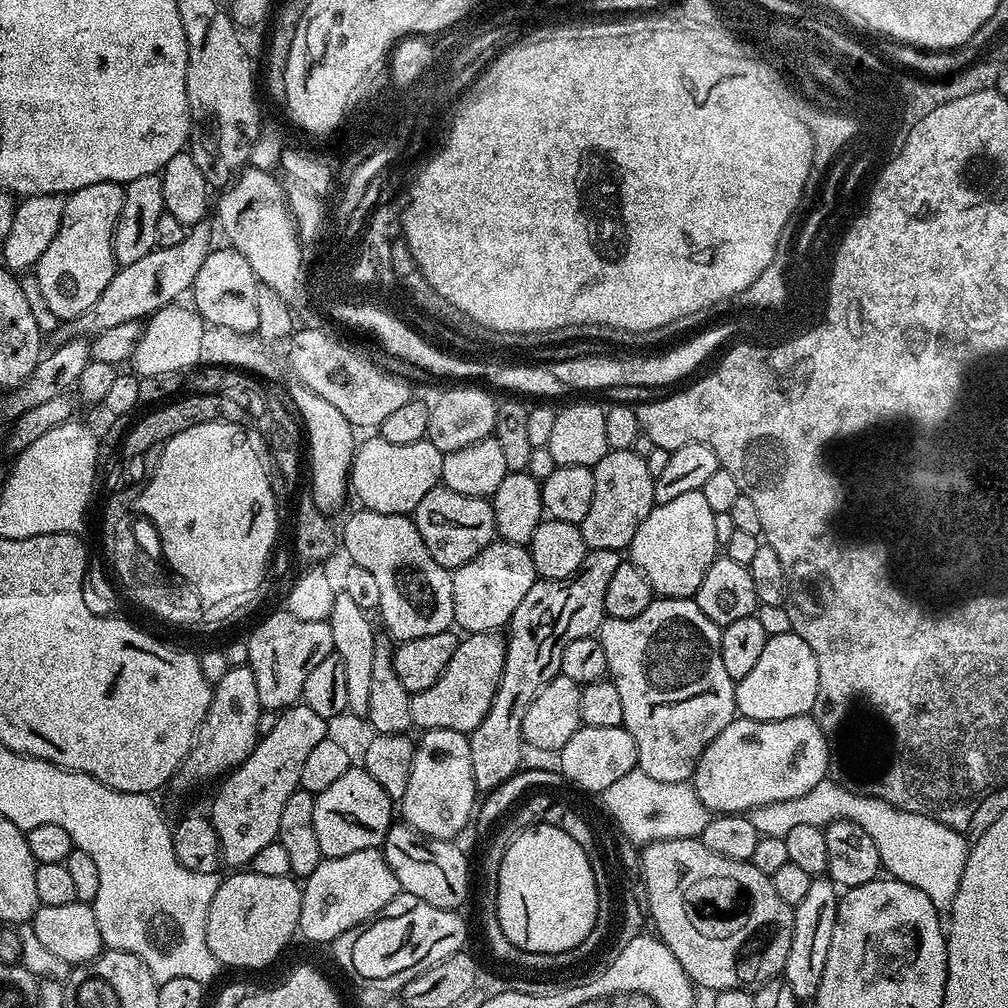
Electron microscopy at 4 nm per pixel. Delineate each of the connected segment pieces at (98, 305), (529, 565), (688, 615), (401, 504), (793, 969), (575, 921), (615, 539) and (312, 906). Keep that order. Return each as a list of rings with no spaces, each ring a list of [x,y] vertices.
[[[201,222],[185,231],[182,242],[159,249],[158,254],[141,258],[138,262],[130,262],[130,266],[125,268],[117,267],[114,278],[110,278],[110,286],[102,290],[98,302],[94,302],[94,306],[82,315],[61,322],[50,333],[51,343],[57,346],[71,340],[100,336],[102,330],[110,330],[110,326],[118,326],[122,322],[147,321],[158,310],[177,303],[180,295],[191,289],[194,278],[198,278],[198,270],[202,270],[202,262],[206,262],[213,247],[212,228],[208,222]]]
[[[493,540],[470,562],[452,572],[455,627],[464,634],[503,629],[537,579],[532,553],[525,545]]]
[[[682,596],[654,598],[650,602],[650,606],[646,606],[646,610],[642,610],[642,614],[638,614],[638,618],[609,616],[600,623],[598,639],[602,650],[606,650],[608,676],[614,682],[614,686],[618,686],[618,694],[622,697],[622,718],[624,719],[622,727],[632,735],[636,743],[637,765],[646,774],[650,774],[650,778],[654,778],[658,782],[689,783],[696,774],[696,763],[702,758],[706,746],[710,746],[710,742],[714,742],[714,738],[718,738],[718,734],[722,734],[722,730],[726,730],[728,723],[737,719],[736,685],[730,678],[730,674],[726,674],[726,665],[722,662],[721,631],[721,625],[710,622],[710,618],[706,618],[706,614],[702,614],[702,610],[698,610],[695,599]]]
[[[372,434],[369,440],[359,441],[356,455],[352,457],[350,488],[369,512],[378,514],[398,514],[406,516],[415,513],[418,502],[430,494],[430,490],[440,484],[442,458],[438,450],[427,438],[397,446],[386,442],[379,434]]]
[[[827,875],[817,876],[809,882],[809,889],[794,906],[794,938],[790,938],[790,954],[782,979],[790,986],[799,1002],[812,1002],[822,982],[822,970],[826,970],[826,953],[830,950],[830,934],[834,934],[836,911],[841,893]]]
[[[539,823],[517,831],[506,848],[497,872],[496,910],[506,938],[522,951],[560,952],[578,947],[595,926],[599,912],[598,890],[586,850],[558,826]]]
[[[632,449],[609,450],[592,469],[594,498],[584,521],[579,524],[582,542],[589,550],[614,550],[623,553],[631,549],[638,526],[656,504],[654,477],[650,474],[647,459],[637,456]]]
[[[380,848],[358,850],[358,854],[346,854],[342,858],[324,858],[320,865],[302,884],[302,910],[299,935],[316,944],[331,945],[346,930],[357,928],[378,915],[401,892],[394,870],[386,862]]]

